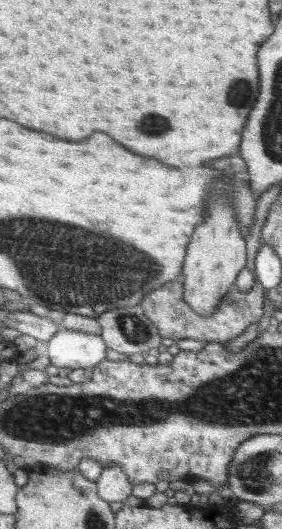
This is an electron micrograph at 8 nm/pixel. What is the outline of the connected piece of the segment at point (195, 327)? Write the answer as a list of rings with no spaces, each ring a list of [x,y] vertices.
[[[256,275],[254,278],[256,278],[256,285],[253,289],[242,293],[235,287],[224,297],[220,307],[210,317],[202,317],[185,301],[185,283],[182,276],[170,281],[169,284],[162,285],[161,288],[154,289],[154,292],[141,301],[140,306],[146,317],[158,328],[158,333],[162,337],[176,341],[195,339],[200,342],[228,343],[244,333],[252,323],[258,322],[264,315],[264,287],[258,283]]]

